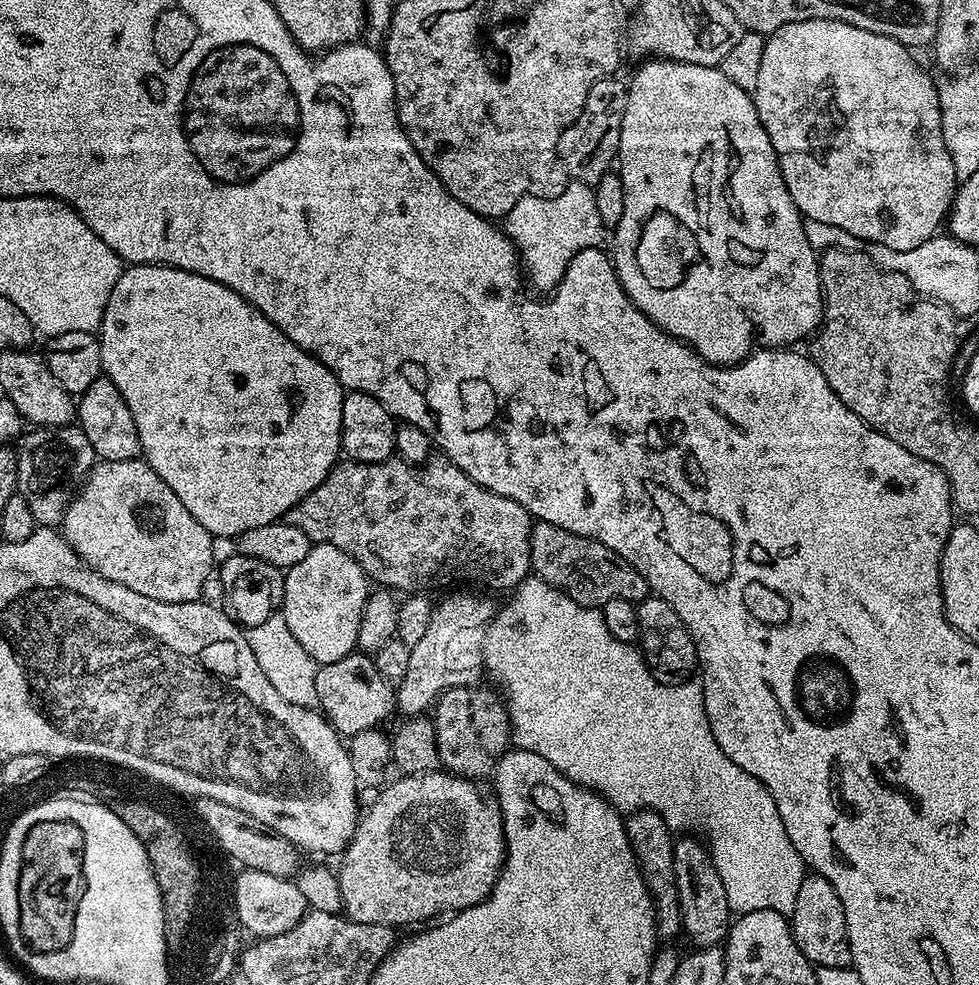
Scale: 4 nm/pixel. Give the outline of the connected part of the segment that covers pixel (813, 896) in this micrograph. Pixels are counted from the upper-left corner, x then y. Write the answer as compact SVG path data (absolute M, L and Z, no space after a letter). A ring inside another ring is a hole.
M815 874L805 875L802 887L798 890L798 898L794 902L794 910L790 913L790 923L798 950L813 966L847 968L851 965L852 955L846 934L846 914L842 910L842 898L838 898L834 886L826 878Z

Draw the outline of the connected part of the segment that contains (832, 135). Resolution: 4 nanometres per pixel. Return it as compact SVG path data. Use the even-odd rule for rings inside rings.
M841 20L789 22L765 39L762 66L759 67L758 84L754 91L758 118L766 134L770 134L770 146L774 146L774 154L778 158L786 190L790 190L790 198L794 198L794 206L798 206L801 217L814 222L827 222L829 226L838 226L838 230L846 230L846 234L850 234L857 242L885 244L890 246L890 250L902 251L921 246L922 242L941 231L948 213L952 210L952 200L956 197L958 187L954 162L942 138L942 114L937 81L932 81L916 65L916 60L911 55L915 56L894 38L862 30L853 24L843 24Z

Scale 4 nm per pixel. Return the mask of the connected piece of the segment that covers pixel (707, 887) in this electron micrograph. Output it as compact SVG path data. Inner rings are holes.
M695 835L681 836L684 837L681 840L679 837L673 843L672 849L682 932L685 937L688 935L693 940L696 948L715 948L723 945L728 939L730 909L726 898L726 886L722 886L722 878L718 878L718 870L707 847Z

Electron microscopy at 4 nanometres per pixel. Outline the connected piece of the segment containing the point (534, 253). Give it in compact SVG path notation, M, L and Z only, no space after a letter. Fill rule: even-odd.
M575 182L568 183L566 190L554 198L522 197L514 210L508 212L502 227L520 253L520 263L530 284L532 279L531 287L540 294L548 294L555 289L574 254L587 248L601 247L606 235L598 206L594 206L594 188Z

